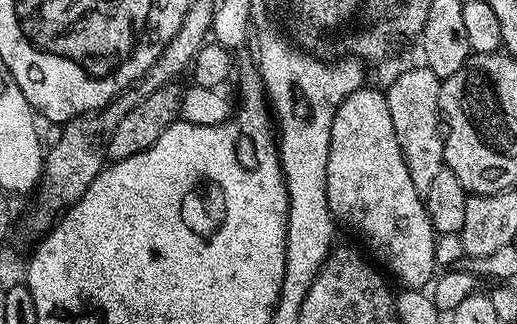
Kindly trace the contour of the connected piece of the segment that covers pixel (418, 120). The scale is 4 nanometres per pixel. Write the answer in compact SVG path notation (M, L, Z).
M425 67L406 69L385 90L388 112L392 117L396 138L399 139L400 151L403 152L404 163L412 177L416 191L424 195L432 184L432 179L440 175L444 168L444 122L440 112L440 87L442 81Z

